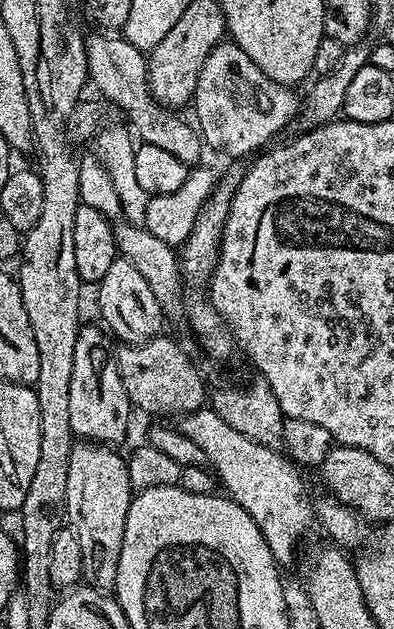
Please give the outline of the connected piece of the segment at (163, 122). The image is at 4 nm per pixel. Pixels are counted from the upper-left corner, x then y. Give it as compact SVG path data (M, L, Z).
M94 33L98 34L86 38L86 59L90 73L89 81L99 90L97 93L116 106L122 114L126 113L125 121L129 129L139 139L142 137L141 141L145 145L164 148L164 152L172 152L172 156L176 156L176 160L181 162L197 163L197 158L201 156L202 150L204 151L201 133L191 123L190 127L184 119L177 118L173 109L163 108L154 101L154 95L150 93L146 80L147 55L137 50L125 36Z

